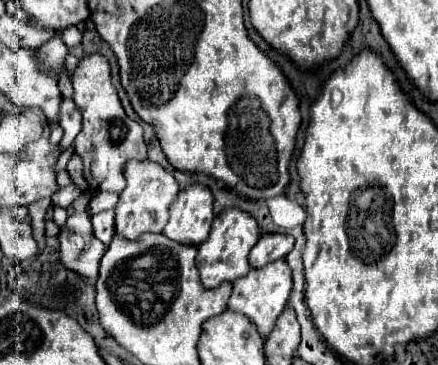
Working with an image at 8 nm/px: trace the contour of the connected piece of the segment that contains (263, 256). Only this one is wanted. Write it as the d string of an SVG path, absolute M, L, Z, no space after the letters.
M264 233L250 251L250 267L260 269L272 261L284 259L286 253L294 247L294 237L284 233Z

